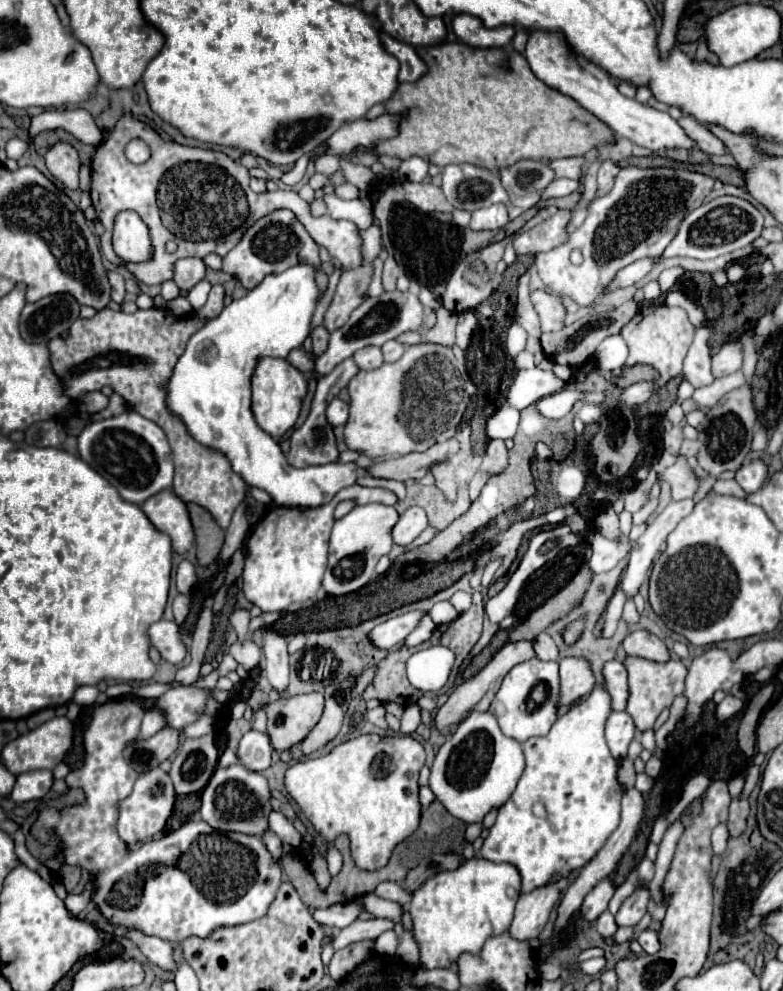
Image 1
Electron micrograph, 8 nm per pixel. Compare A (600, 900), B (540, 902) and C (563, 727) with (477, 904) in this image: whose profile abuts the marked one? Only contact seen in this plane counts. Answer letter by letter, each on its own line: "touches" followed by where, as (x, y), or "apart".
A: apart
B: touches (514, 911)
C: touches (505, 862)

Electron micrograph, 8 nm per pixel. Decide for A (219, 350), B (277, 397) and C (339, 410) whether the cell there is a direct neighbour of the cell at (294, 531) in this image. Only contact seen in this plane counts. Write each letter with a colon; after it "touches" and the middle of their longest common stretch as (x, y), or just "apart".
A: touches (313, 506)
B: apart
C: apart

